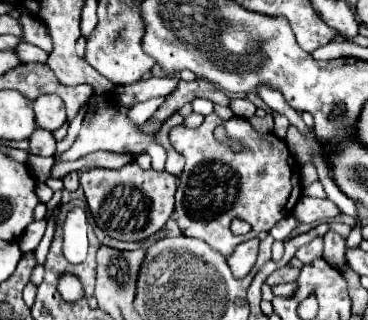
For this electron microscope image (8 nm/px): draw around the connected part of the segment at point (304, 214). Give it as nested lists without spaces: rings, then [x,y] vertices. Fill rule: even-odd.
[[[302,195],[292,213],[300,223],[316,223],[316,221],[330,221],[340,215],[340,209],[330,199],[314,199]]]

